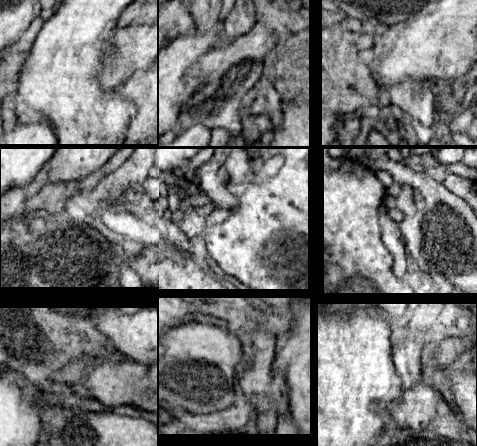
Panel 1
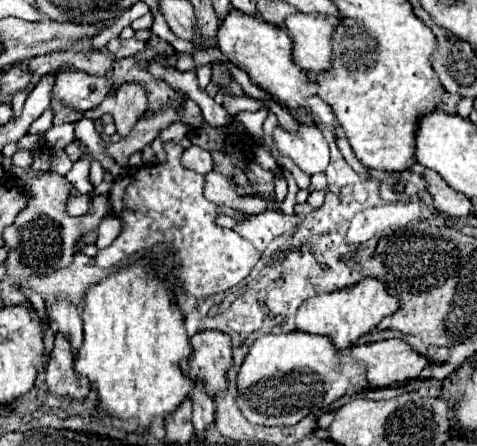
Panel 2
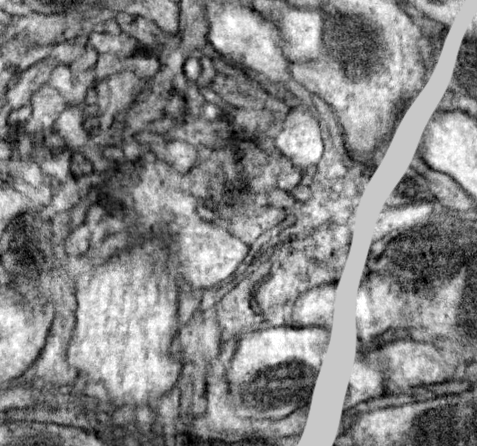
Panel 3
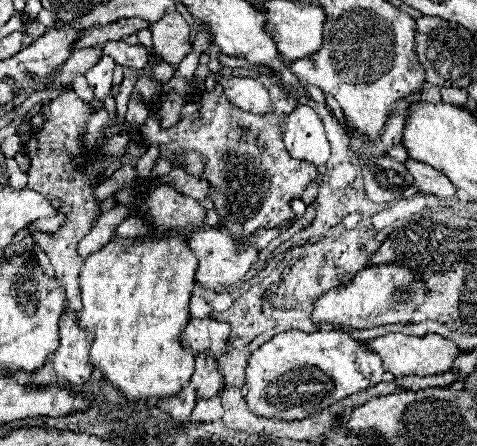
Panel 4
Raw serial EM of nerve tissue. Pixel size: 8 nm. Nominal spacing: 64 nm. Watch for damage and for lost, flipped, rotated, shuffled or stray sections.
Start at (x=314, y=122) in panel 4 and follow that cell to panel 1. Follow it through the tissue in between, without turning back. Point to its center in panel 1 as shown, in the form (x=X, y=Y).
(x=163, y=156)

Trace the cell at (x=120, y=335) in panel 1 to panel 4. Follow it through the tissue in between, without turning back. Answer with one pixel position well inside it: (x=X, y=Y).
(x=382, y=294)

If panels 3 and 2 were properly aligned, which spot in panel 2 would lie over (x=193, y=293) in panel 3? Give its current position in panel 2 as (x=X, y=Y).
(x=204, y=298)

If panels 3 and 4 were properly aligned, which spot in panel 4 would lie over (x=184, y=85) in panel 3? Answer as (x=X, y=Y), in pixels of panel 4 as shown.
(x=196, y=90)

